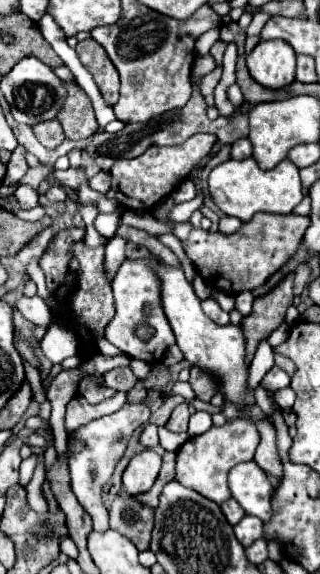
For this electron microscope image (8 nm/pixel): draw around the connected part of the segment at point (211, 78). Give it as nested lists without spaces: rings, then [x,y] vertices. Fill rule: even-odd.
[[[216,68],[200,80],[200,92],[202,92],[208,106],[214,106],[214,88],[216,88],[220,76],[222,76],[222,68]]]

